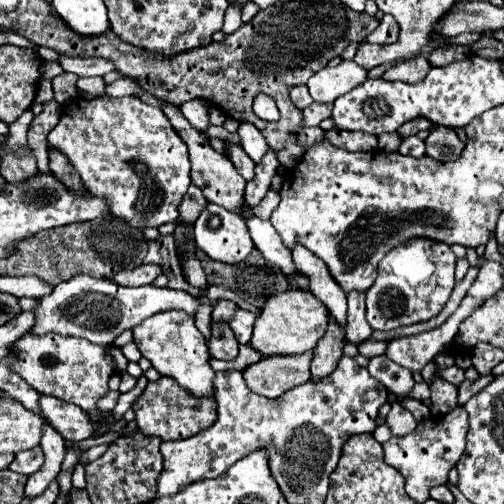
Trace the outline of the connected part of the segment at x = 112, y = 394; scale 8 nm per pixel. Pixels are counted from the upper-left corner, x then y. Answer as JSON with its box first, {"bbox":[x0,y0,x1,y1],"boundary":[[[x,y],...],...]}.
{"bbox":[97,391,121,412],"boundary":[[[109,391],[106,395],[104,395],[97,403],[97,409],[99,412],[107,412],[112,410],[121,393],[119,391]]]}

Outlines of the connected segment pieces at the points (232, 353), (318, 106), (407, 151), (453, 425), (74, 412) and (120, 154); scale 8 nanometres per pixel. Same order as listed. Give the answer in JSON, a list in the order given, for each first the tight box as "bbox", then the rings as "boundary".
[{"bbox":[208,321,238,361],"boundary":[[[210,321],[210,329],[212,329],[212,335],[208,339],[208,353],[210,357],[214,359],[222,359],[222,361],[232,361],[236,359],[238,355],[238,343],[232,335],[232,329],[220,321]]]},{"bbox":[304,103,332,127],"boundary":[[[312,103],[310,107],[304,109],[304,123],[306,127],[316,127],[330,115],[332,115],[332,103]]]},{"bbox":[400,137,424,157],"boundary":[[[406,137],[402,143],[400,143],[400,153],[404,155],[414,155],[414,157],[420,157],[424,155],[424,141],[420,141],[418,137]]]},{"bbox":[384,406,468,503],"boundary":[[[463,406],[455,407],[442,417],[430,417],[418,423],[416,431],[404,437],[390,437],[384,447],[384,459],[388,465],[396,467],[406,479],[406,493],[416,501],[424,503],[430,499],[430,489],[436,485],[446,485],[450,469],[458,463],[466,447],[468,415]]]},{"bbox":[40,395,94,441],"boundary":[[[50,395],[40,397],[40,407],[46,415],[46,419],[56,427],[56,431],[66,441],[84,441],[94,435],[94,421],[88,413],[84,413],[78,405],[60,401]]]},{"bbox":[48,97,190,227],"boundary":[[[82,97],[66,103],[60,123],[48,133],[48,149],[64,153],[74,169],[80,173],[82,183],[94,195],[108,199],[114,217],[126,219],[132,227],[160,227],[168,221],[178,219],[178,205],[188,189],[190,181],[190,159],[184,141],[172,131],[168,117],[160,107],[146,105],[140,99],[104,99],[96,97],[86,101]]]}]

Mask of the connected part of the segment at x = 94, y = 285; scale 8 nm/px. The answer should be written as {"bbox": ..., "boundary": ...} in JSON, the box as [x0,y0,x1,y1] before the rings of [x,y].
{"bbox":[30,275,198,345],"boundary":[[[76,275],[54,287],[52,295],[40,299],[36,307],[36,327],[30,333],[60,333],[84,337],[98,345],[110,345],[124,329],[134,329],[142,319],[156,315],[164,309],[182,309],[190,315],[196,313],[198,299],[186,291],[176,291],[168,287],[144,285],[144,287],[120,287],[108,279],[94,279],[90,275]]]}

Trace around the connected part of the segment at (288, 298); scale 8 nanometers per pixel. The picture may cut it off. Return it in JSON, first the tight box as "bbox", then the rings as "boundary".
{"bbox":[250,291,328,357],"boundary":[[[286,291],[280,295],[272,295],[262,307],[256,323],[254,335],[250,339],[250,347],[262,353],[262,357],[272,355],[300,355],[312,351],[316,343],[324,335],[324,327],[328,327],[328,309],[308,291]]]}

